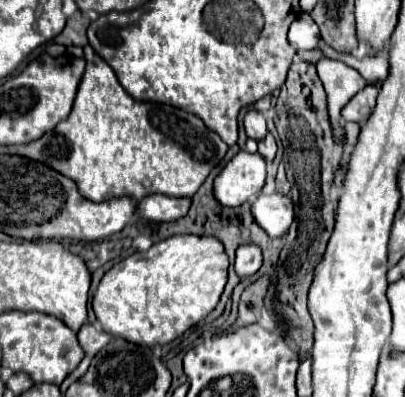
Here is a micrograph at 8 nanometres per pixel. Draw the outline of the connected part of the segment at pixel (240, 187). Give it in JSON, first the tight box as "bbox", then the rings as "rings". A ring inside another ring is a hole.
{"bbox":[214,151,266,207],"rings":[[[240,151],[214,179],[214,197],[224,207],[238,207],[262,191],[266,175],[266,159],[262,155]]]}

